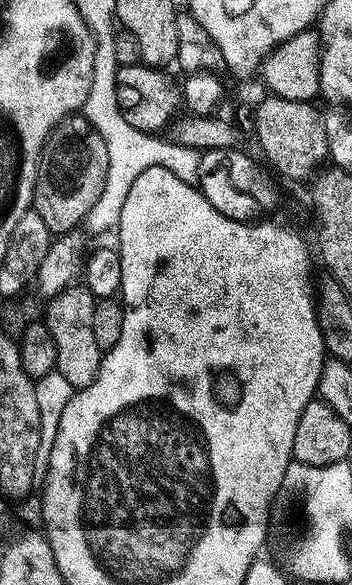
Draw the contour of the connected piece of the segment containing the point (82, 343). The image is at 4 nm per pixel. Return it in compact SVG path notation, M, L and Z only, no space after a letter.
M74 283L69 288L55 293L49 298L50 306L46 309L44 324L52 331L52 339L56 339L56 372L64 375L68 383L72 383L75 391L88 387L98 377L102 366L104 350L96 347L96 335L92 331L92 311L95 296L85 284Z

